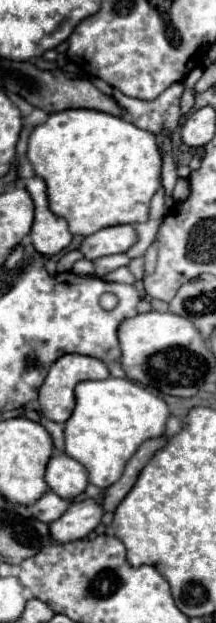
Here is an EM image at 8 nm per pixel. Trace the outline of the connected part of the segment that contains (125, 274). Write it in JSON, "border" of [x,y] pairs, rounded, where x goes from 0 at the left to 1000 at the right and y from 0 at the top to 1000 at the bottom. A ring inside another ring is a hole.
{"border":[[[551,429],[551,432],[514,435],[505,441],[486,441],[477,448],[486,451],[542,451],[542,454],[625,454],[625,445],[588,429]]]}

